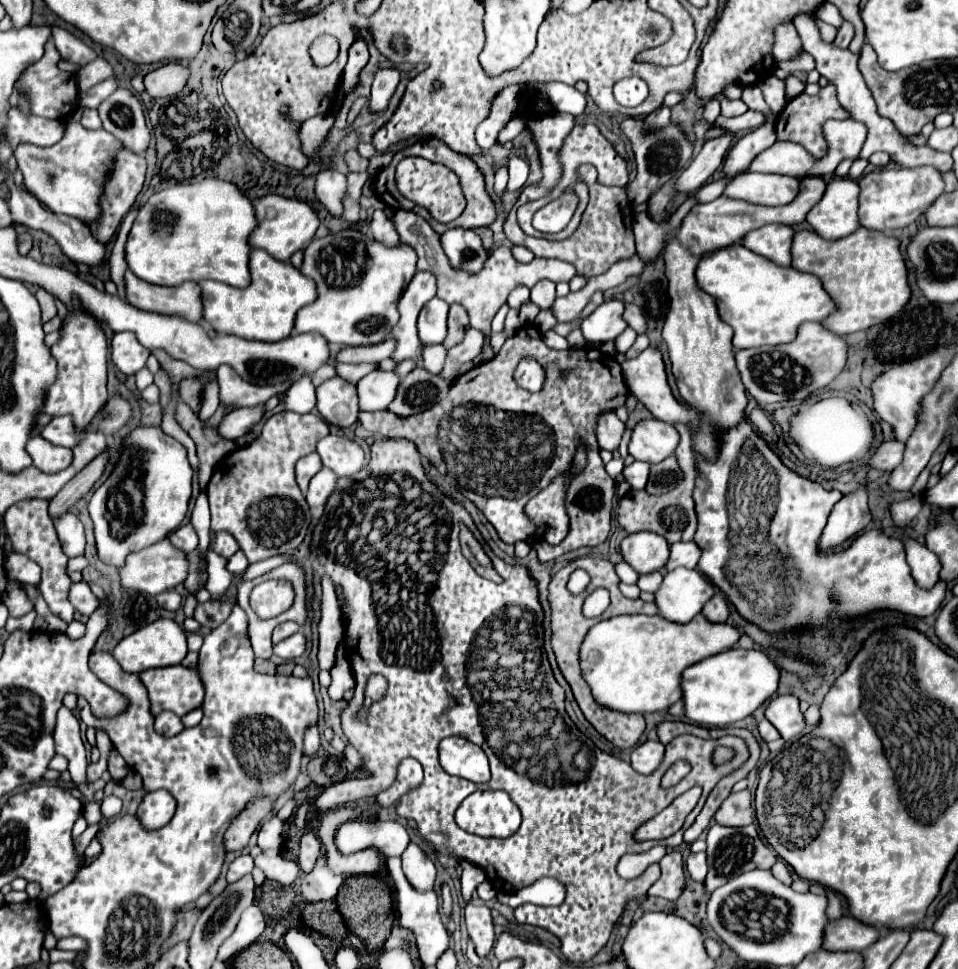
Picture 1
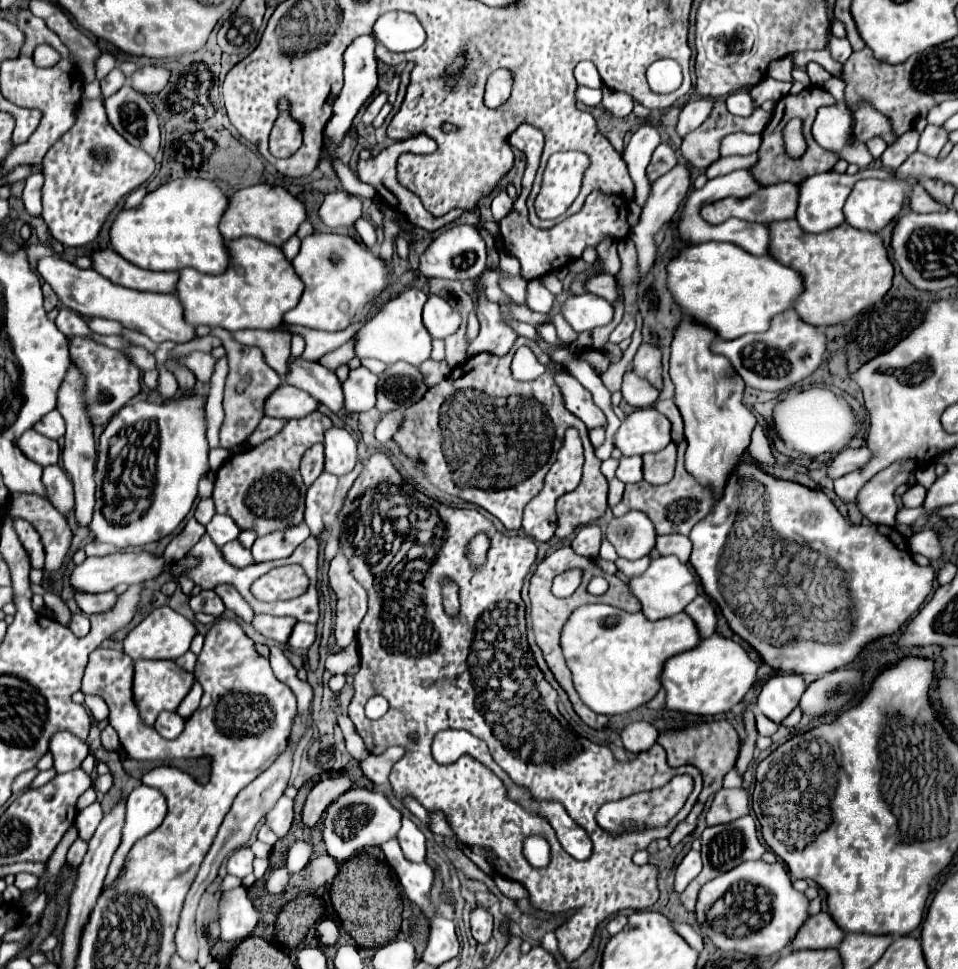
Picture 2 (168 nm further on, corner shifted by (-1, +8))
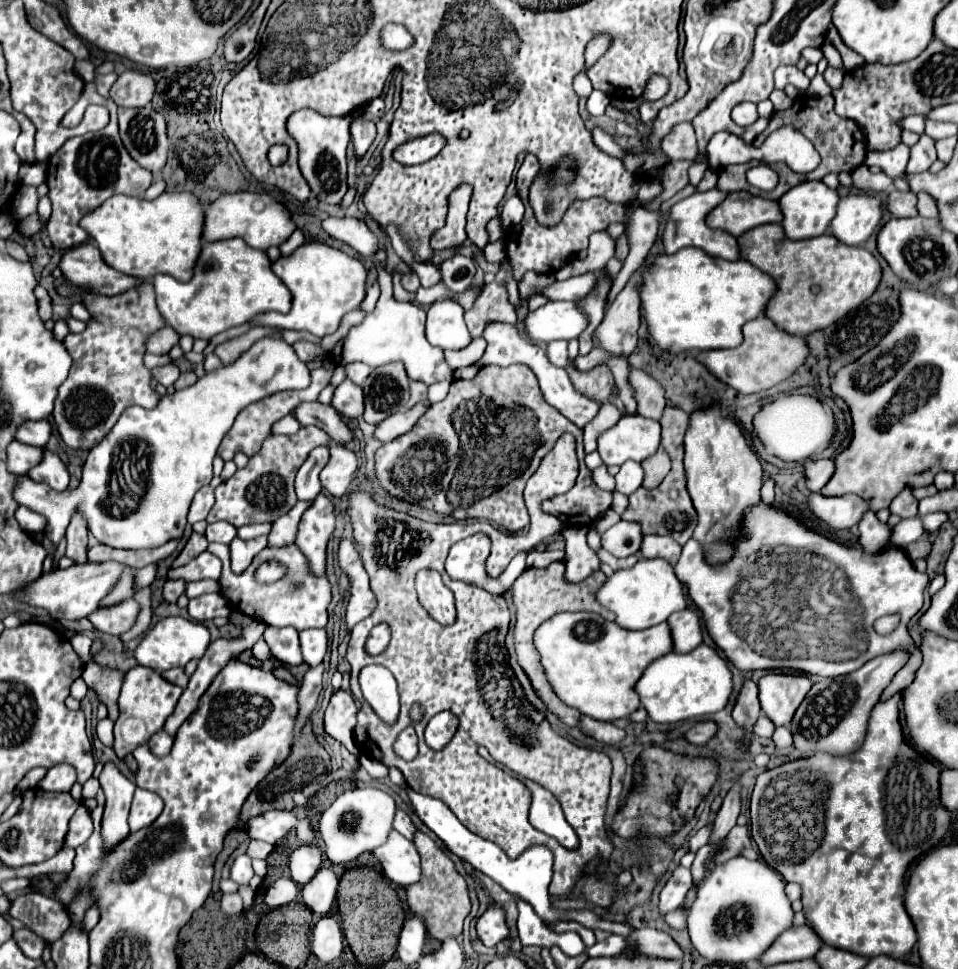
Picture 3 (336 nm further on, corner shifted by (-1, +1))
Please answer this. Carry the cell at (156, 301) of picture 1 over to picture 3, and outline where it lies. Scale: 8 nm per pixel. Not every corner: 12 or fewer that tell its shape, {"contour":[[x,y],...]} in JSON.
{"contour":[[91,242],[67,250],[59,268],[73,284],[117,296],[145,282],[101,260]]}

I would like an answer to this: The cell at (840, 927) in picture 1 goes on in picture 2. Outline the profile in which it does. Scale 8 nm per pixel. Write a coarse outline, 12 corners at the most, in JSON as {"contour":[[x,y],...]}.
{"contour":[[819,911],[787,951],[837,947],[845,933]]}

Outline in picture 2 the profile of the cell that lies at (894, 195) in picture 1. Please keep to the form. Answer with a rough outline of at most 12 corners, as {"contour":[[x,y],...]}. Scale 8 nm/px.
{"contour":[[859,179],[843,213],[855,229],[879,233],[913,181]]}

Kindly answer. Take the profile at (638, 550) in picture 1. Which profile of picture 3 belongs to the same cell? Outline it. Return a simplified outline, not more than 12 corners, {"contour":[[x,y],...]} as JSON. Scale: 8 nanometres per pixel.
{"contour":[[617,522],[601,536],[617,558],[637,554],[641,524]]}

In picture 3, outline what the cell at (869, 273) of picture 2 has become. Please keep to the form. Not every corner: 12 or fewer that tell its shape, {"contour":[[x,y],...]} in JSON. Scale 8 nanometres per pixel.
{"contour":[[781,224],[739,236],[775,278],[765,314],[807,336],[869,300],[881,266],[829,234]]}

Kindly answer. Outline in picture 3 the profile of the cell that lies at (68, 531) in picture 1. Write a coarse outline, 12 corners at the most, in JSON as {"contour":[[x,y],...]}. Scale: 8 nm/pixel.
{"contour":[[45,450],[29,472],[57,492],[69,486],[69,472],[57,454]]}

